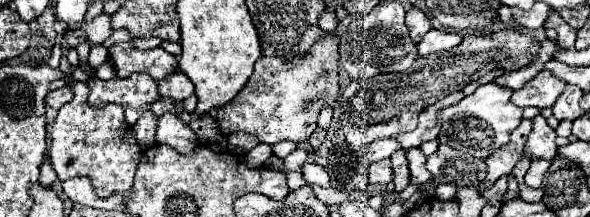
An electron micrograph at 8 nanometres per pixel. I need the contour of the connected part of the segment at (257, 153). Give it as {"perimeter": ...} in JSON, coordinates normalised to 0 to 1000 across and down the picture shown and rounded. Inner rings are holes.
{"perimeter":[[[441,659],[436,682],[429,682],[419,719],[415,719],[415,756],[422,774],[439,774],[449,756],[453,733],[463,714],[461,673]]]}

